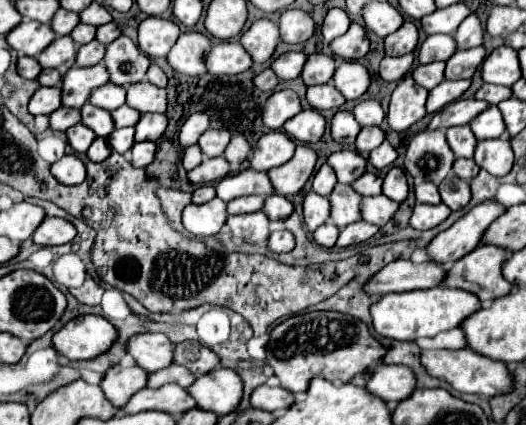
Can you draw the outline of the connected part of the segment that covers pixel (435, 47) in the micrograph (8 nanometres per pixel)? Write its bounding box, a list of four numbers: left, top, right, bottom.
[419,35,457,63]

